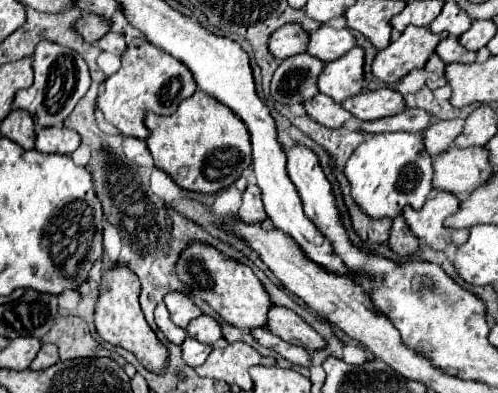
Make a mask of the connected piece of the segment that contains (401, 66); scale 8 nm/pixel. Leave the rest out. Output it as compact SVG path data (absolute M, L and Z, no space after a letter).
M423 26L405 28L395 42L377 54L373 62L373 76L385 84L393 84L411 70L423 68L445 36L447 34L433 34Z

